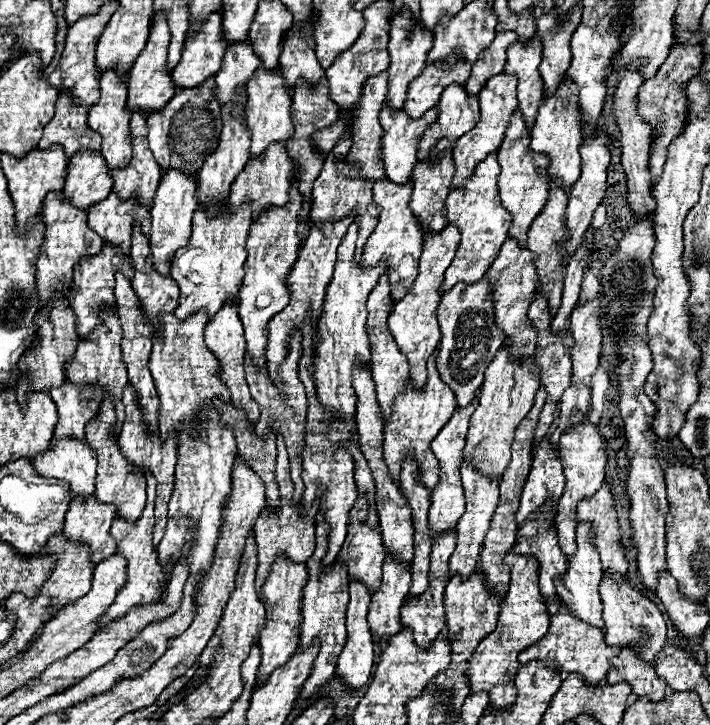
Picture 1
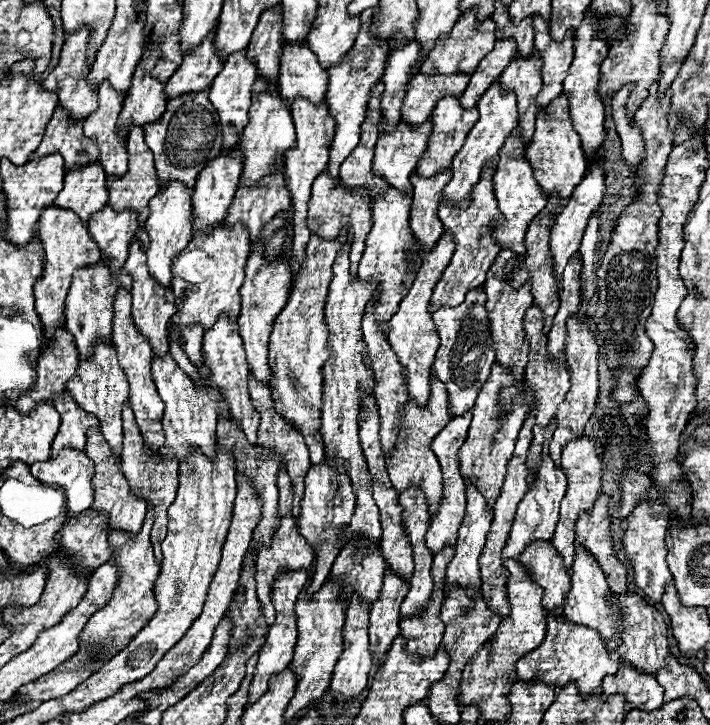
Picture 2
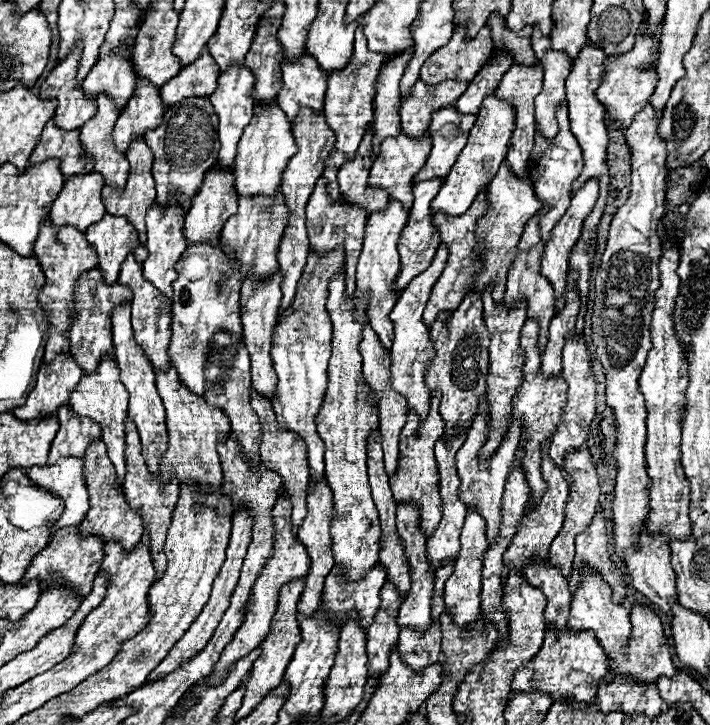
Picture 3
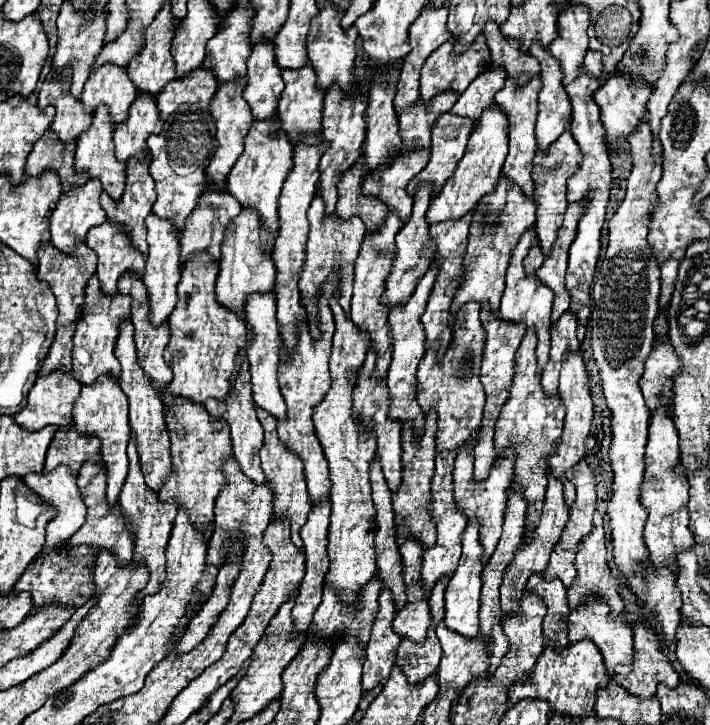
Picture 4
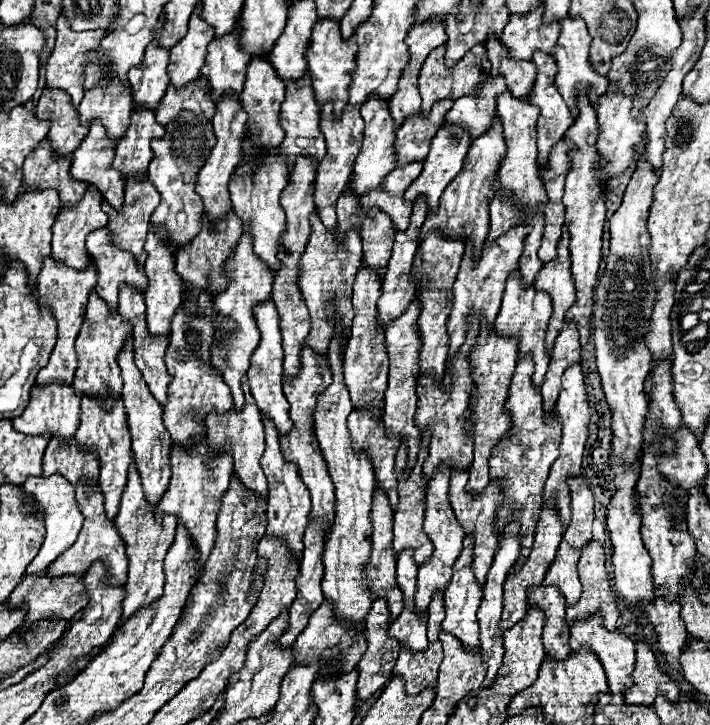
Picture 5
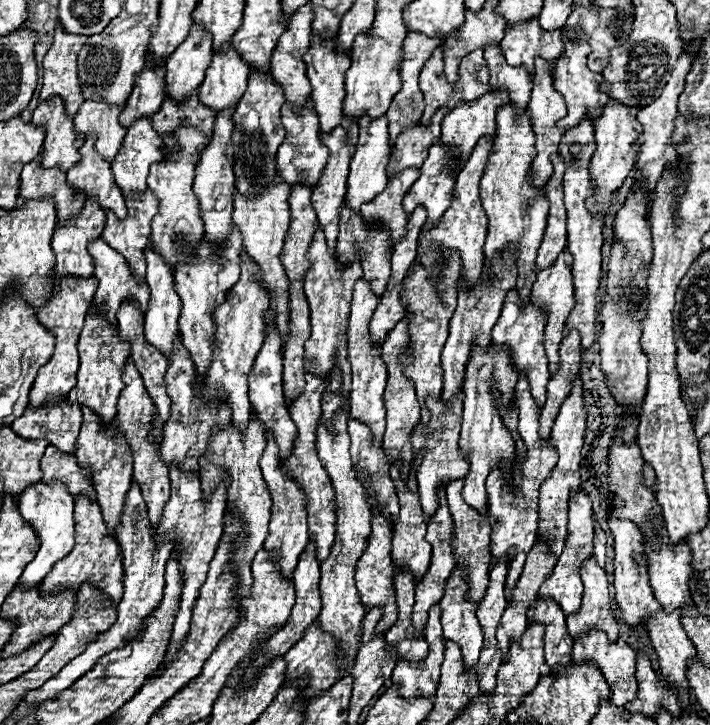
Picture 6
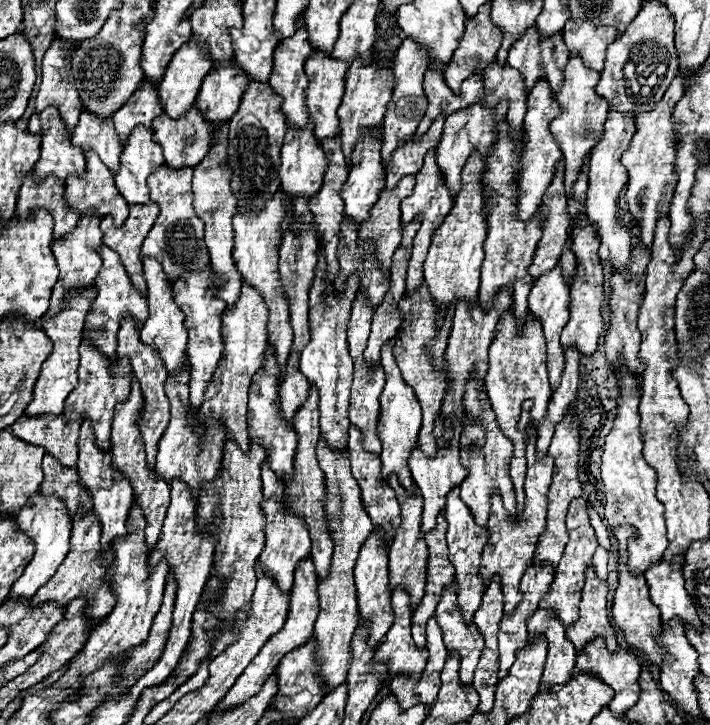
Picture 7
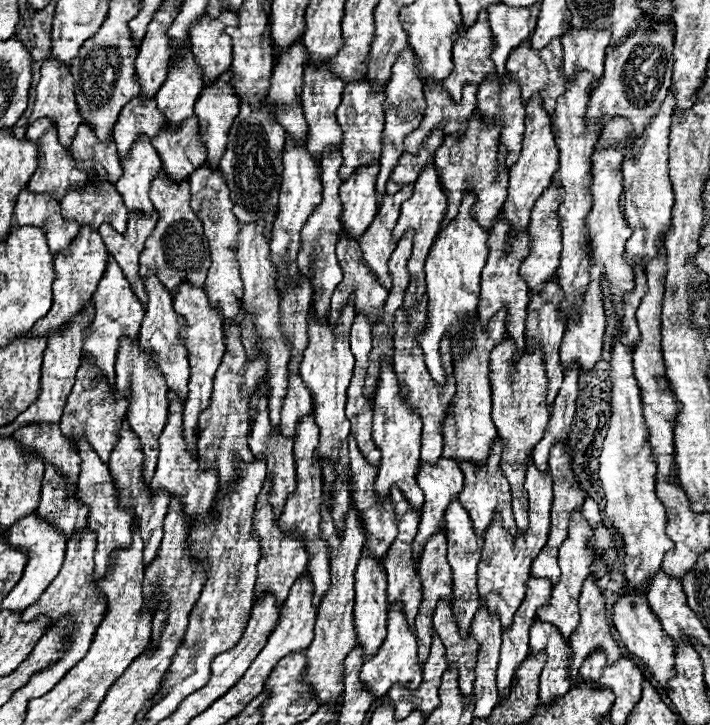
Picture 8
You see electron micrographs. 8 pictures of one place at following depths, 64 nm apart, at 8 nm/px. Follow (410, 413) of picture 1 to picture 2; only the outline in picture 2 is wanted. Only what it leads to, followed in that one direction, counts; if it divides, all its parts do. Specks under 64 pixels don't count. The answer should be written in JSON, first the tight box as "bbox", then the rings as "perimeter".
{"bbox":[386,376,450,514],"perimeter":[[[432,376],[432,390],[430,390],[430,398],[428,398],[426,406],[418,406],[414,400],[408,400],[400,406],[400,418],[402,418],[400,430],[398,430],[394,448],[390,450],[390,456],[386,454],[386,466],[388,466],[392,486],[396,492],[406,490],[406,486],[410,486],[410,484],[418,486],[426,494],[430,514],[434,514],[438,508],[438,502],[440,502],[440,492],[442,492],[442,472],[440,472],[438,458],[430,450],[430,444],[450,420],[448,390],[444,388],[444,384],[436,376]]]}

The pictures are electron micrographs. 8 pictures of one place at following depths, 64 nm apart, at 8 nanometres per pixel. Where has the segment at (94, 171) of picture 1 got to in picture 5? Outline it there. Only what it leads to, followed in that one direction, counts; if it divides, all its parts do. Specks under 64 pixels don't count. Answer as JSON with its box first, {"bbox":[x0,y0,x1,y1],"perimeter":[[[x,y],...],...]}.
{"bbox":[52,186,108,268],"perimeter":[[[88,186],[86,194],[80,198],[80,202],[72,208],[60,208],[58,216],[56,216],[56,222],[52,226],[52,256],[64,264],[68,264],[70,268],[86,268],[86,262],[88,262],[88,254],[86,254],[86,248],[84,248],[84,242],[86,242],[86,236],[96,230],[96,228],[102,228],[108,224],[108,216],[106,212],[100,210],[100,202],[102,202],[102,194],[98,192],[96,186]]]}

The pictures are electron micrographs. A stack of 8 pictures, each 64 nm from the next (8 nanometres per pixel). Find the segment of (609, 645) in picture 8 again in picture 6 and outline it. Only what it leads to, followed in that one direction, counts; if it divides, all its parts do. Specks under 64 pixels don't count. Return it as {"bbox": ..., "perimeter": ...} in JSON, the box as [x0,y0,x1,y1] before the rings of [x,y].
{"bbox":[566,554,618,640],"perimeter":[[[590,554],[582,562],[580,576],[584,582],[584,594],[582,594],[582,606],[576,614],[570,614],[566,618],[568,632],[572,636],[588,632],[592,628],[600,628],[608,634],[610,640],[618,638],[618,620],[616,614],[610,608],[610,582],[606,572],[598,566],[596,554]]]}

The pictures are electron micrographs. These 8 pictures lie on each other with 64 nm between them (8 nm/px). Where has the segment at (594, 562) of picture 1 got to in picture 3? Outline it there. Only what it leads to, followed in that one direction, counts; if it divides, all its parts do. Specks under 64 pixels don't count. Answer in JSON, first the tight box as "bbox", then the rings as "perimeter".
{"bbox":[568,570,630,656],"perimeter":[[[592,570],[580,572],[580,586],[576,588],[570,604],[570,616],[568,616],[568,628],[572,632],[578,630],[594,630],[598,642],[602,644],[604,652],[610,656],[614,652],[624,652],[624,646],[630,636],[630,620],[628,620],[628,610],[622,604],[612,602],[612,590],[608,584],[604,584],[602,576]]]}

